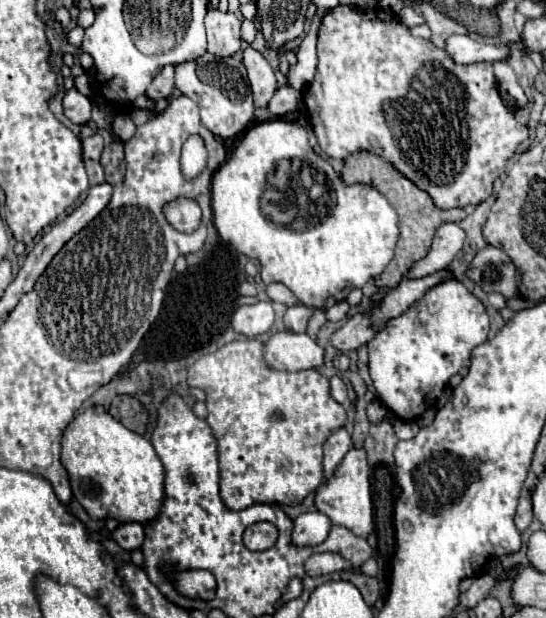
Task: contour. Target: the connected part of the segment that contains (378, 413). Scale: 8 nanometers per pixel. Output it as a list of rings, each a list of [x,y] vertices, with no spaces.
[[[375,399],[375,401],[371,401],[371,403],[367,405],[367,415],[369,415],[369,421],[371,421],[371,423],[383,421],[383,419],[387,417],[387,407],[385,407],[379,399]]]

